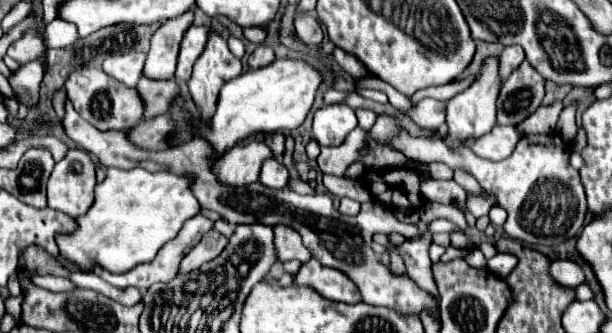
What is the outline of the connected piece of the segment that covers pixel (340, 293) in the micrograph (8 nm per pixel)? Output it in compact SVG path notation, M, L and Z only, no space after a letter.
M314 258L302 264L300 272L296 274L296 286L310 286L320 296L326 296L328 300L346 302L346 304L354 304L362 300L358 286L344 272L322 266Z

